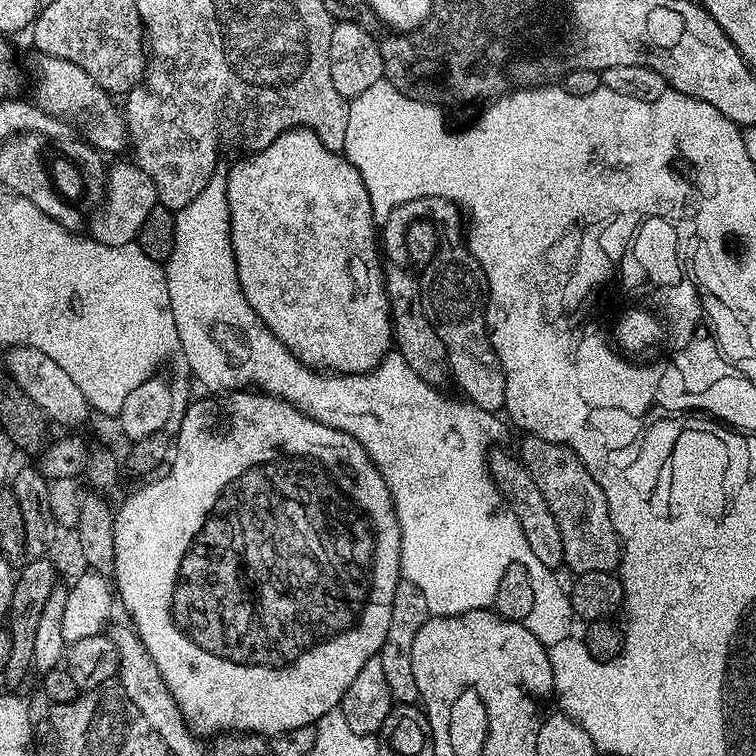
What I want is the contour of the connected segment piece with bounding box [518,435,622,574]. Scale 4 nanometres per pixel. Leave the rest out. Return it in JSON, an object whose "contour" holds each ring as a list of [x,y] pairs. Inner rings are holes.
{"contour":[[[525,435],[520,444],[518,459],[524,463],[526,470],[538,482],[558,530],[562,530],[562,554],[566,568],[572,574],[582,572],[615,573],[620,567],[622,549],[620,536],[610,522],[610,510],[602,486],[594,482],[590,470],[562,443],[546,442],[546,438]]]}

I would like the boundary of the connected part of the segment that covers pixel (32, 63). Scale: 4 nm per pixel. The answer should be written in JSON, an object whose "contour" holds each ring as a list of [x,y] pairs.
{"contour":[[[32,54],[28,60],[28,68],[32,71],[32,96],[35,107],[40,111],[56,117],[57,121],[64,122],[69,120],[72,124],[80,127],[79,135],[88,143],[92,144],[101,154],[108,152],[120,152],[129,147],[128,123],[124,120],[124,113],[118,107],[113,97],[106,90],[102,90],[102,86],[98,86],[98,82],[94,82],[94,78],[90,78],[90,74],[86,74],[86,70],[82,70],[82,66],[74,66],[74,62],[66,62],[62,58],[54,58],[43,54]]]}

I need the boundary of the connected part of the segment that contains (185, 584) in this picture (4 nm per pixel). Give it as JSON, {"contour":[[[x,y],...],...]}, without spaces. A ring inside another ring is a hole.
{"contour":[[[232,390],[227,394],[208,394],[205,400],[196,400],[184,412],[184,417],[180,420],[180,429],[174,434],[174,455],[171,457],[172,469],[165,474],[161,480],[156,480],[153,484],[148,484],[145,488],[137,490],[133,496],[128,496],[124,500],[124,505],[115,509],[115,520],[113,522],[114,532],[114,588],[118,593],[118,600],[124,603],[124,608],[128,611],[131,627],[136,629],[140,635],[142,646],[150,650],[150,658],[154,658],[154,666],[158,666],[162,679],[166,681],[166,686],[170,686],[170,694],[174,694],[174,702],[184,715],[184,721],[188,727],[201,738],[211,738],[223,732],[251,732],[259,734],[265,738],[277,736],[279,732],[301,728],[307,724],[315,725],[327,712],[334,712],[339,709],[340,700],[350,690],[350,682],[358,678],[358,670],[370,662],[370,658],[380,655],[382,642],[386,642],[386,630],[390,630],[390,614],[392,613],[392,603],[396,588],[400,585],[400,547],[402,546],[402,534],[398,524],[398,514],[394,510],[394,502],[382,474],[374,466],[374,462],[366,454],[366,450],[350,434],[338,430],[334,426],[326,426],[306,414],[302,414],[293,404],[280,400],[276,396],[269,396],[266,392],[259,390]]]}

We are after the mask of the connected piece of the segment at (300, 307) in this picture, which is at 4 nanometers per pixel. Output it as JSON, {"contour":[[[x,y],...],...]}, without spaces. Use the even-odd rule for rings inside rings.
{"contour":[[[291,128],[290,131],[284,132],[278,138],[274,138],[274,142],[270,142],[270,146],[266,146],[261,152],[254,152],[245,155],[244,160],[240,160],[232,169],[227,169],[226,175],[228,177],[228,205],[230,206],[230,238],[232,239],[232,249],[236,255],[236,265],[238,266],[238,282],[242,286],[242,294],[246,294],[246,302],[250,306],[250,310],[254,310],[254,314],[258,314],[258,318],[262,318],[262,322],[274,334],[274,338],[278,338],[278,342],[282,342],[309,368],[323,370],[328,374],[343,374],[349,376],[350,374],[362,374],[363,372],[374,372],[379,366],[384,357],[388,355],[390,349],[393,347],[394,341],[392,338],[392,311],[388,305],[388,291],[384,285],[384,270],[385,265],[380,264],[382,261],[382,252],[378,247],[378,221],[372,216],[372,207],[370,206],[370,194],[366,194],[366,184],[362,182],[362,174],[358,174],[358,170],[353,166],[352,161],[347,156],[340,152],[332,152],[327,146],[320,141],[320,136],[317,132],[312,131],[311,128]]]}

